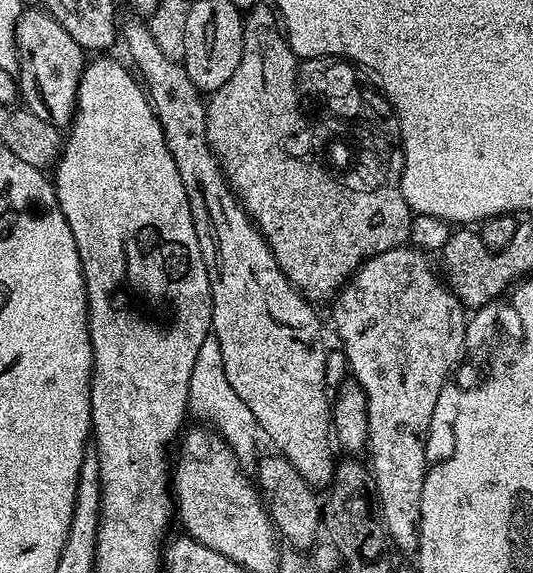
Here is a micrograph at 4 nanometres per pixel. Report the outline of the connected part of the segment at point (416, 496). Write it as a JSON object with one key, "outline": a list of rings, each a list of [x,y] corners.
{"outline":[[[408,244],[398,246],[389,252],[381,252],[377,256],[367,259],[338,291],[335,302],[335,330],[343,341],[343,350],[347,353],[347,362],[351,365],[350,377],[359,383],[367,397],[367,446],[371,450],[369,470],[373,475],[373,494],[377,499],[377,514],[381,519],[384,530],[392,547],[399,550],[418,551],[419,548],[419,521],[421,520],[421,488],[425,484],[425,476],[429,469],[427,462],[427,437],[431,434],[431,421],[436,421],[437,400],[441,396],[444,386],[448,385],[453,371],[460,365],[459,357],[465,354],[465,332],[469,321],[468,311],[459,297],[452,292],[451,287],[441,277],[440,271],[430,262],[428,255],[422,250],[415,249]]]}

